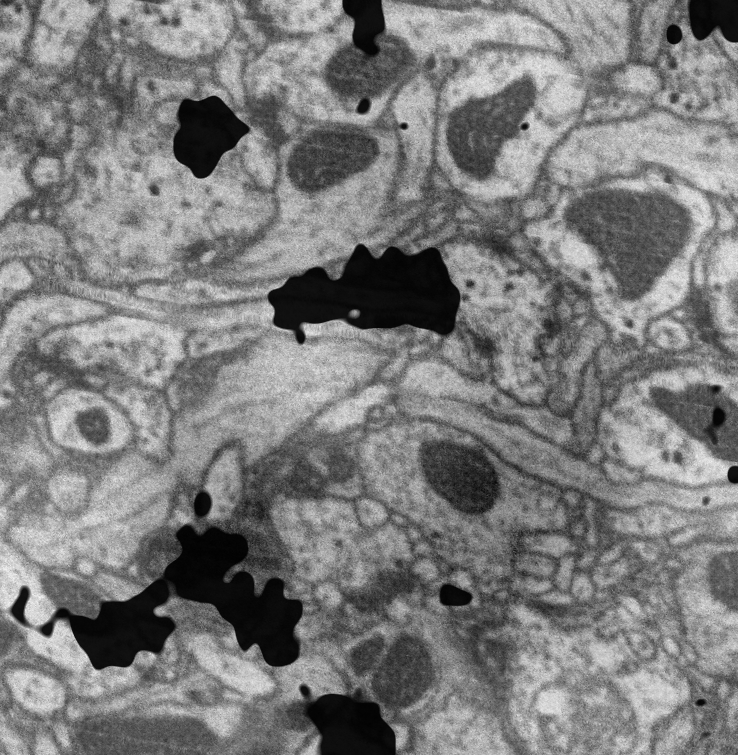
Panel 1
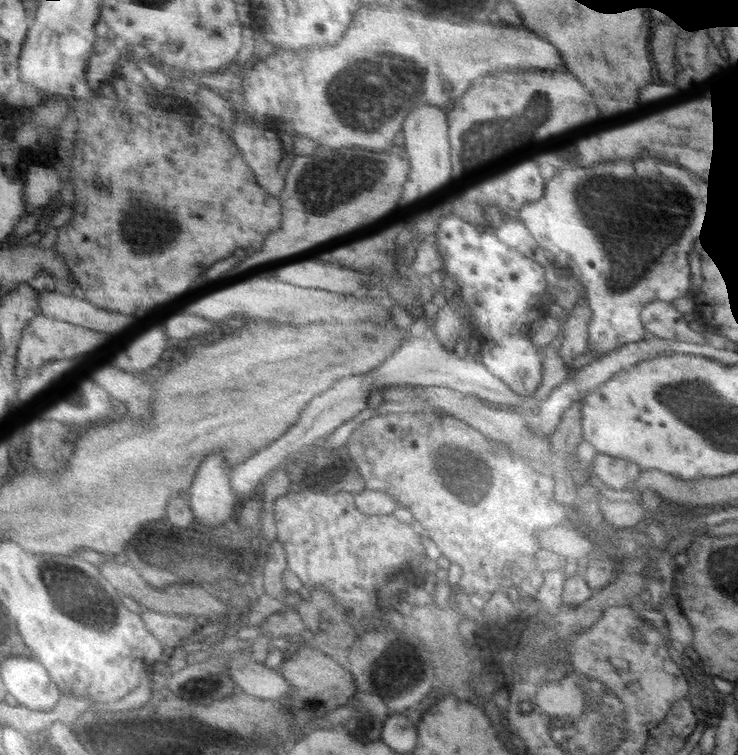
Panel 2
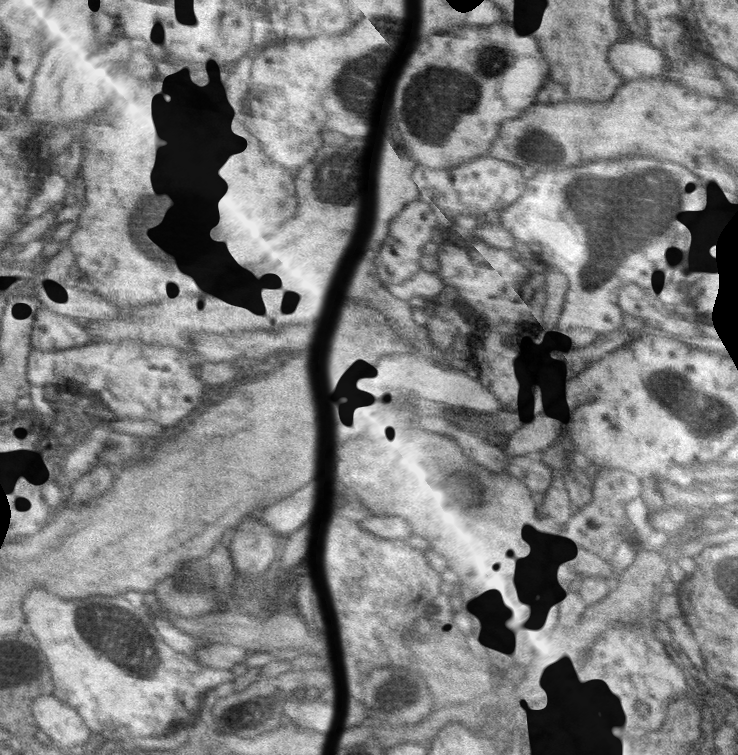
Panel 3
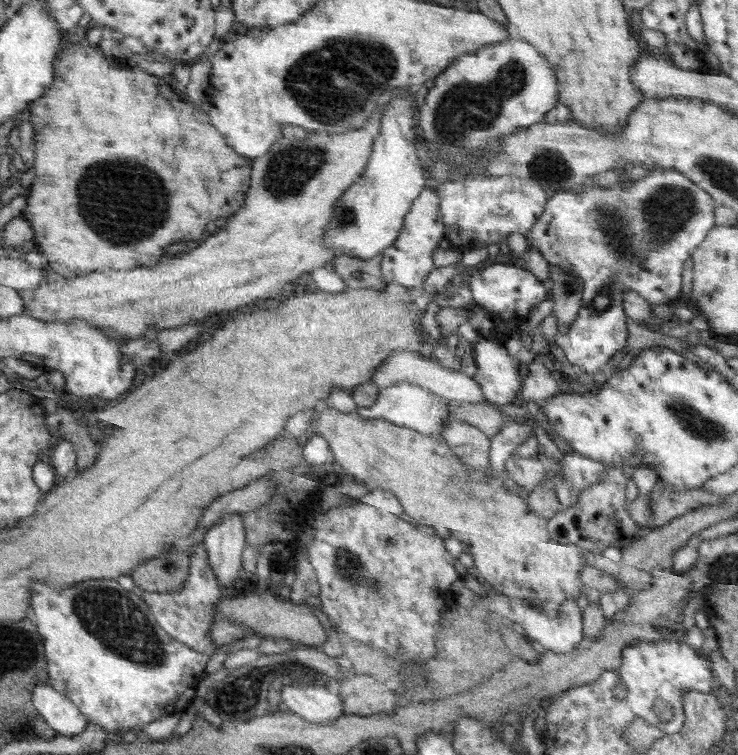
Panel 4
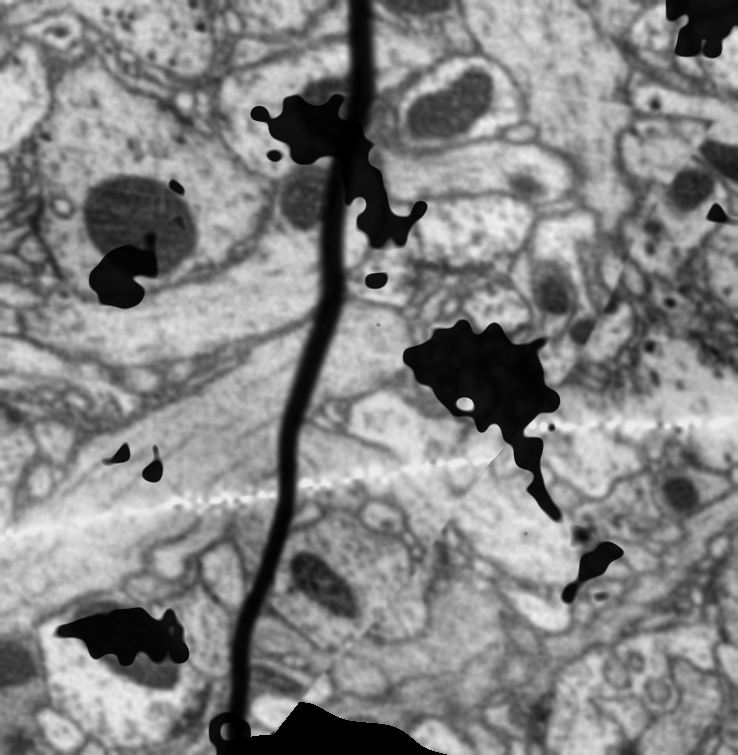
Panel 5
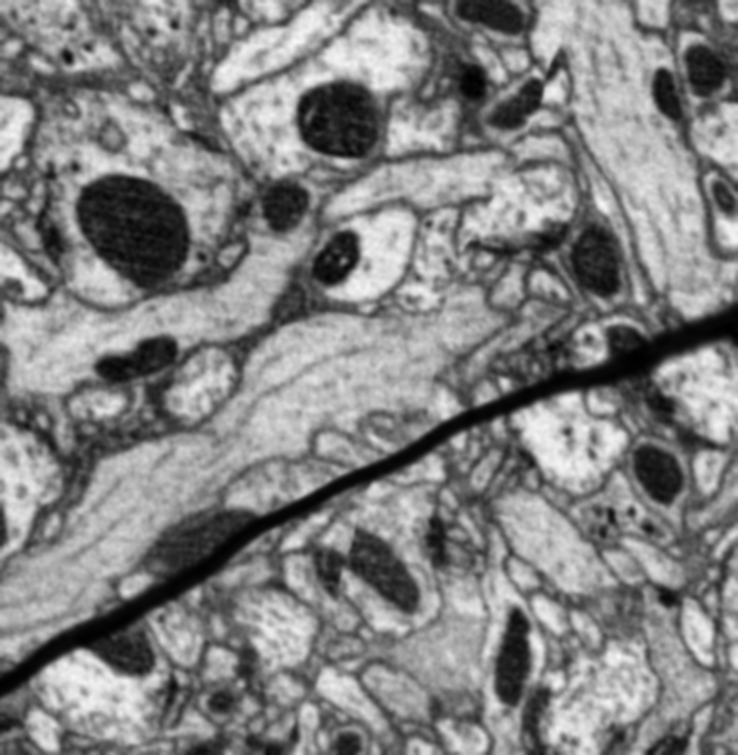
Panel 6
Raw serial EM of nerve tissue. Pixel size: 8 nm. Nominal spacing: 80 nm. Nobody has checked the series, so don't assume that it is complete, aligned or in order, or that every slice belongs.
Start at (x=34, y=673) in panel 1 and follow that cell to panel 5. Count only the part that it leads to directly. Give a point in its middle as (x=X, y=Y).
(x=61, y=733)

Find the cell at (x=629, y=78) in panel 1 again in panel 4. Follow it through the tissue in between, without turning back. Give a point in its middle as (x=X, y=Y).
(x=658, y=79)

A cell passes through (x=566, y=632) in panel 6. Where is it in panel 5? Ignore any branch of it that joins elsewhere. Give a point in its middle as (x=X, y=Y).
(x=547, y=615)

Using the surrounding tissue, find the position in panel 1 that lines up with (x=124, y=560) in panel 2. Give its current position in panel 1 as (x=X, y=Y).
(x=131, y=573)

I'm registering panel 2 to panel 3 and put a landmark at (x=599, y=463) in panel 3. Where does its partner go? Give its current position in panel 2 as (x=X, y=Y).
(x=601, y=452)

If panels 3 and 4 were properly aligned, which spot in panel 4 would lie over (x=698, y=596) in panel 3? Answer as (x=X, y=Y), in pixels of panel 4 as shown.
(x=718, y=598)

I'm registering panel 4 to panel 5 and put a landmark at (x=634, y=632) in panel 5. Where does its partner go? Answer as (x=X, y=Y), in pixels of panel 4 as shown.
(x=640, y=654)

